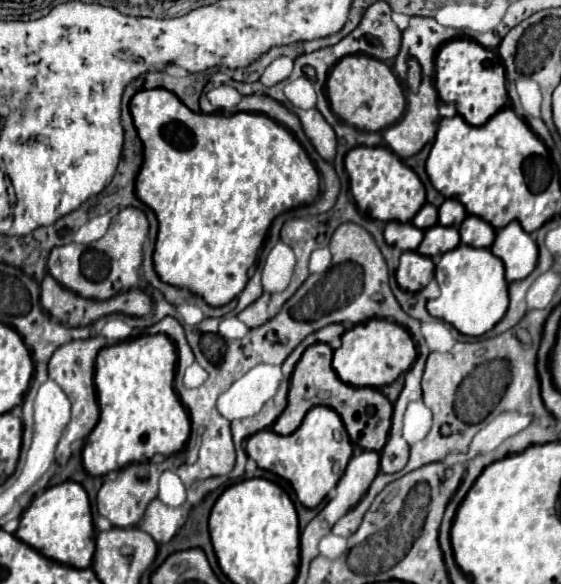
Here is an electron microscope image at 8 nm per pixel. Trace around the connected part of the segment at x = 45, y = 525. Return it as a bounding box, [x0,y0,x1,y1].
[16,480,96,568]

